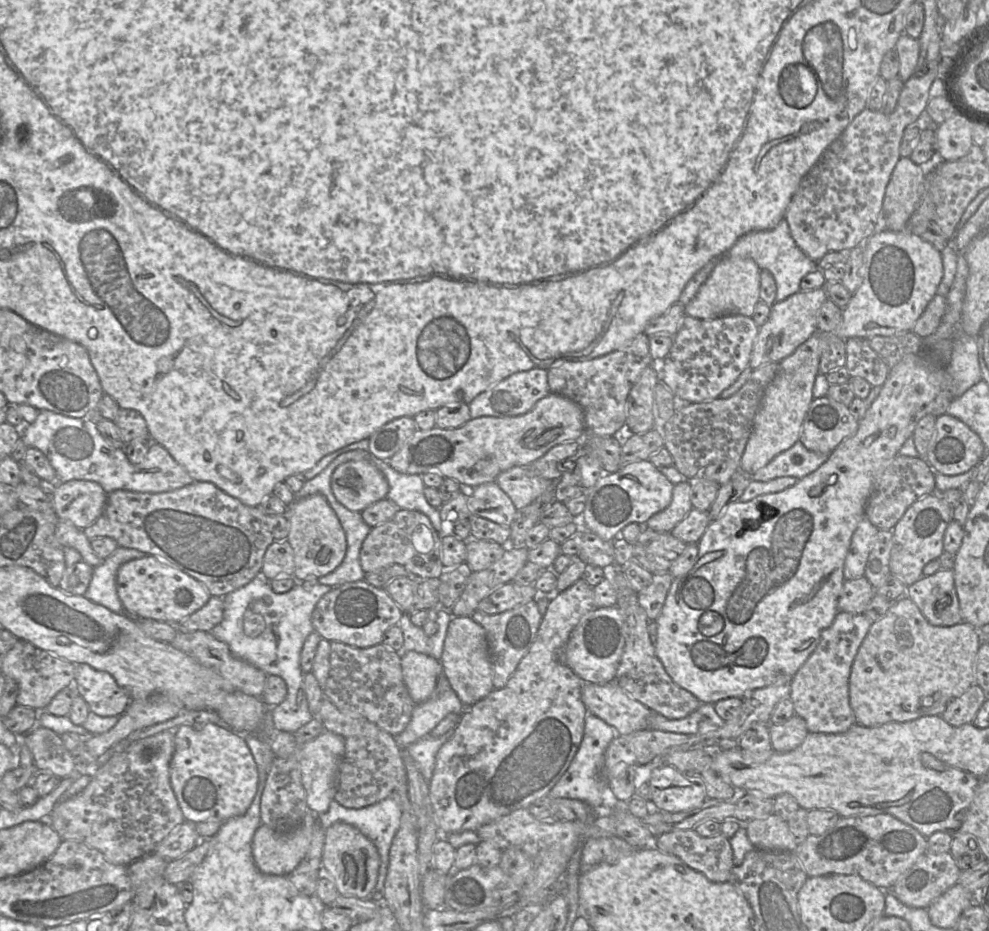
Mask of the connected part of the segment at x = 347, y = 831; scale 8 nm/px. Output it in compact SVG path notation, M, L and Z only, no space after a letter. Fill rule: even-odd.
M336 822L326 829L322 854L323 876L333 881L339 895L369 899L378 881L379 868L380 856L376 846L358 828Z

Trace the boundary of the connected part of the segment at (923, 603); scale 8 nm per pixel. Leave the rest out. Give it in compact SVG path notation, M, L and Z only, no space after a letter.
M953 569L922 576L908 587L908 597L931 625L953 626L965 622L960 613Z

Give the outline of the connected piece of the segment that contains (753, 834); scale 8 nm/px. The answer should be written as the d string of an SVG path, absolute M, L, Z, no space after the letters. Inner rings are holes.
M772 814L766 819L753 819L742 823L749 841L759 849L769 851L791 851L797 847L788 822Z

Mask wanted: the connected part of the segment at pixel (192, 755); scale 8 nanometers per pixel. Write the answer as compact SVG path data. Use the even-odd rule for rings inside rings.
M214 723L181 725L174 731L170 782L185 821L226 821L244 814L258 788L258 769L244 734Z

